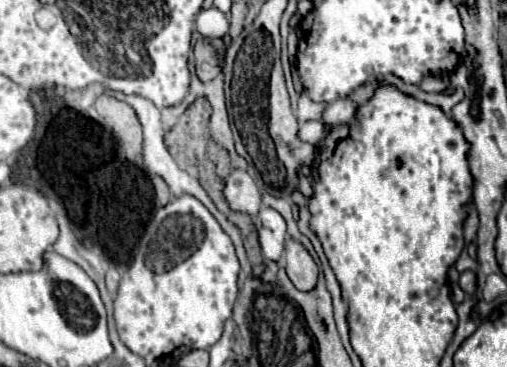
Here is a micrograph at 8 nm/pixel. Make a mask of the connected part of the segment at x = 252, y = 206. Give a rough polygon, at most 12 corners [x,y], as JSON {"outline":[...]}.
{"outline":[[243,169],[229,173],[223,193],[233,211],[255,215],[261,193]]}

